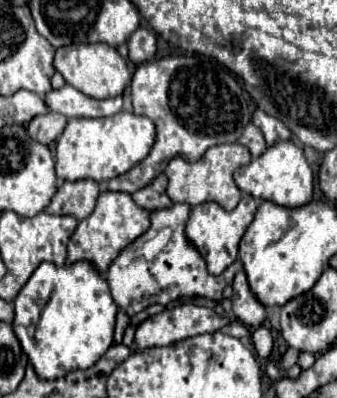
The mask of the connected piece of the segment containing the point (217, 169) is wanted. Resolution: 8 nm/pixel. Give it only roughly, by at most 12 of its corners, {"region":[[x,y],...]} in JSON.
{"region":[[239,143],[215,145],[197,163],[165,169],[173,203],[215,201],[233,211],[237,167],[251,163]]}

